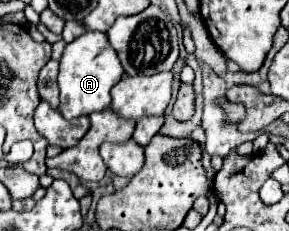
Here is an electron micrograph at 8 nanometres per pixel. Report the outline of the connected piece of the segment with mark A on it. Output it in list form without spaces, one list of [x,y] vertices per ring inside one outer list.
[[[90,32],[78,36],[74,42],[66,44],[64,54],[60,58],[60,74],[58,74],[58,86],[60,86],[60,114],[66,120],[88,116],[92,112],[100,112],[110,106],[110,88],[120,82],[124,76],[124,70],[120,66],[120,60],[116,58],[116,52],[110,48],[106,34],[102,32]]]

